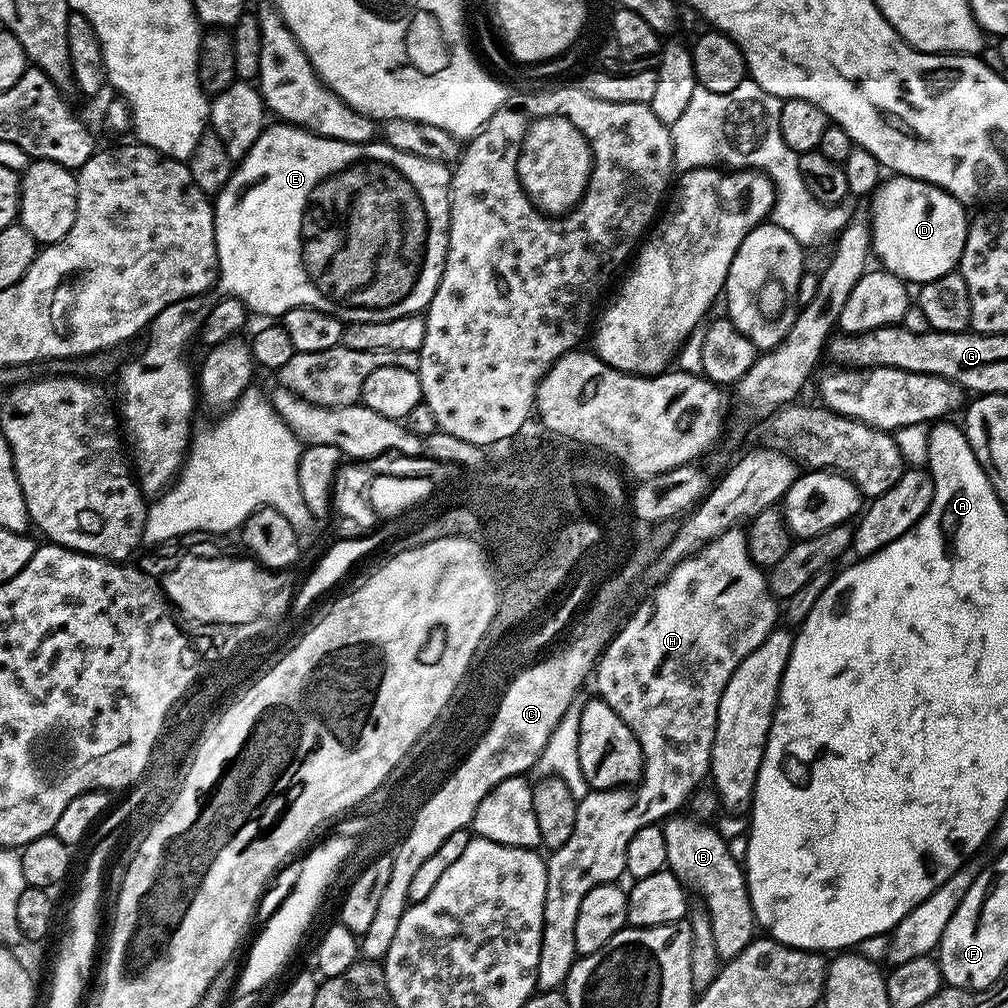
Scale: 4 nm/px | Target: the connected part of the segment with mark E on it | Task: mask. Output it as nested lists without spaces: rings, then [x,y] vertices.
[[[272,122],[265,127],[264,131],[258,134],[258,138],[254,142],[254,146],[250,146],[250,150],[238,161],[232,169],[232,176],[226,182],[226,186],[222,191],[217,192],[214,197],[214,238],[216,239],[216,267],[218,269],[218,288],[221,288],[225,297],[240,300],[244,303],[249,313],[256,314],[261,312],[264,316],[272,316],[268,318],[283,317],[285,312],[289,312],[291,308],[317,308],[326,314],[336,316],[343,320],[345,324],[353,324],[354,322],[390,322],[394,318],[402,318],[403,316],[415,316],[423,313],[428,307],[428,303],[434,298],[434,290],[438,290],[438,282],[442,278],[442,270],[444,269],[444,259],[448,253],[448,219],[450,218],[450,210],[452,209],[452,173],[449,165],[439,164],[433,160],[426,158],[418,158],[409,152],[398,150],[394,146],[383,142],[373,142],[371,144],[355,144],[354,142],[346,142],[345,140],[331,140],[325,136],[316,136],[307,128],[301,128],[287,122]]]

